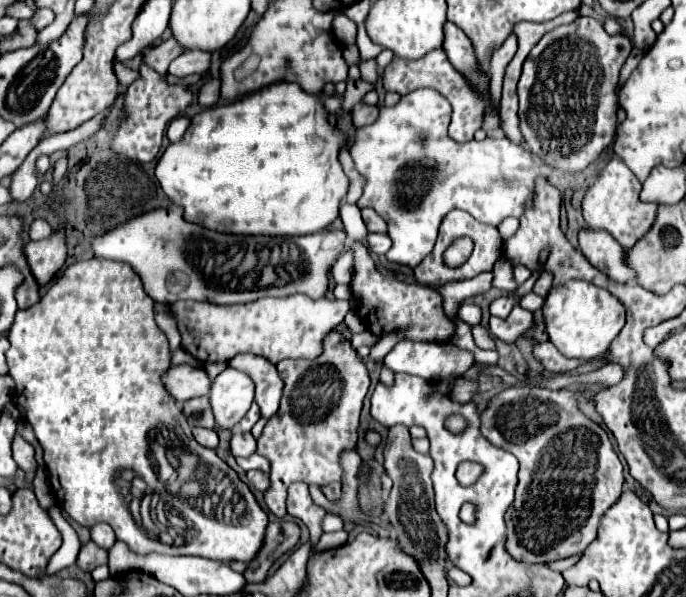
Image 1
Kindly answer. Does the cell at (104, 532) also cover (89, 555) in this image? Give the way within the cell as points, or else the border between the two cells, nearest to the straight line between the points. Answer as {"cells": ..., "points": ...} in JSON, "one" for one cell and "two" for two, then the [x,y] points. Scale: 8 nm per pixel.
{"cells":"two","points":[[91,541],[94,541],[99,547],[106,549],[108,552]]}

